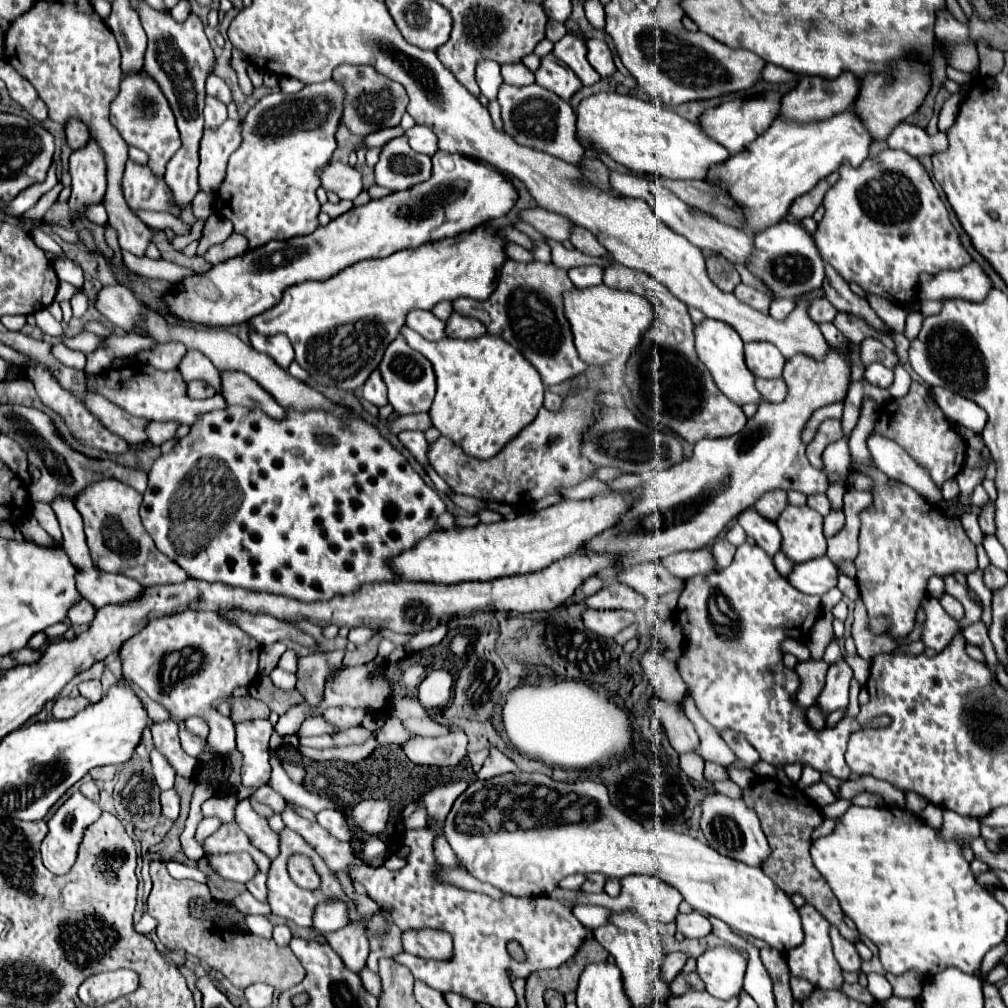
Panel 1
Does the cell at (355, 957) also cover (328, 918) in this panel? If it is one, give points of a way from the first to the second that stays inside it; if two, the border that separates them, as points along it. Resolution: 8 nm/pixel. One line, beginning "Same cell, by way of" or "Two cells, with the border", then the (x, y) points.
Two cells, with the border (312, 927), (315, 927), (317, 930), (320, 930), (324, 933), (333, 933), (335, 932), (335, 930), (343, 929), (345, 926), (347, 926), (349, 922)

